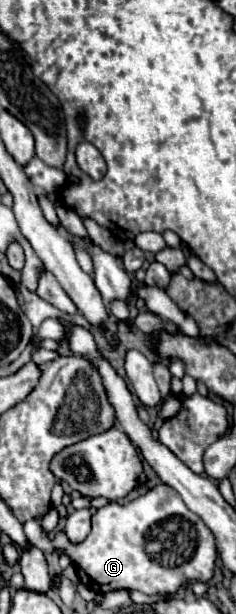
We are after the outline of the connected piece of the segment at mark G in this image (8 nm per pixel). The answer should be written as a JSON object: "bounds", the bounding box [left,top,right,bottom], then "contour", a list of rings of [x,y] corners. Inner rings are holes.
{"bounds":[23,484,217,596],"contour":[[[165,484],[151,488],[127,504],[113,502],[99,508],[93,514],[93,530],[81,544],[69,544],[65,532],[49,540],[41,525],[34,521],[42,519],[32,519],[23,527],[28,540],[43,552],[65,552],[73,560],[81,582],[97,594],[113,590],[139,590],[147,596],[157,592],[171,594],[183,582],[209,582],[215,574],[217,548],[213,532]],[[145,550],[151,550],[151,556]]]}

